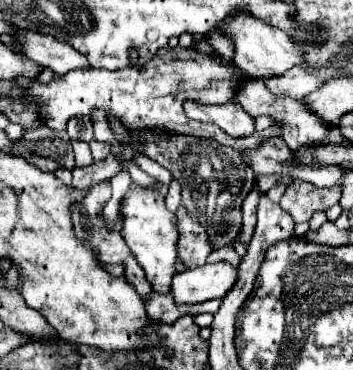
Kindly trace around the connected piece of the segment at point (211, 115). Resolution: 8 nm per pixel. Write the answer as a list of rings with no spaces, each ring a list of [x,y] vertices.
[[[193,101],[185,103],[185,113],[189,119],[215,123],[231,137],[245,137],[255,131],[255,119],[243,111],[243,107],[233,103],[223,105],[199,105]]]

